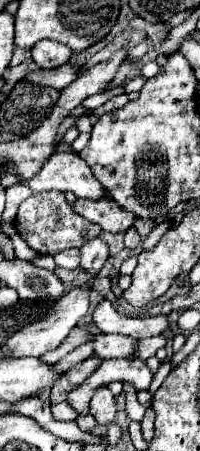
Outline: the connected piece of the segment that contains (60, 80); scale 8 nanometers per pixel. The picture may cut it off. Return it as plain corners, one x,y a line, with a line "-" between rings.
60,65
56,69
38,69
38,71
32,71
30,75
26,75
26,79
30,83
38,83
38,85
46,85
46,87
54,87
58,91
62,91
64,87
68,87
78,75
80,75
80,67
76,65

